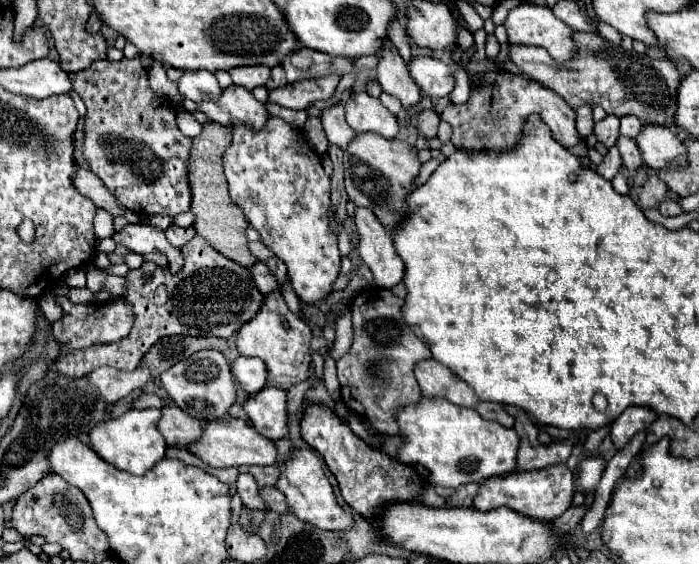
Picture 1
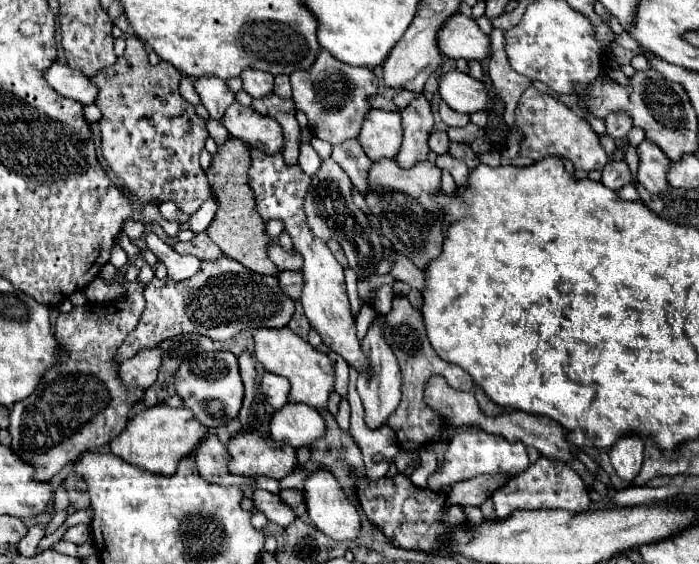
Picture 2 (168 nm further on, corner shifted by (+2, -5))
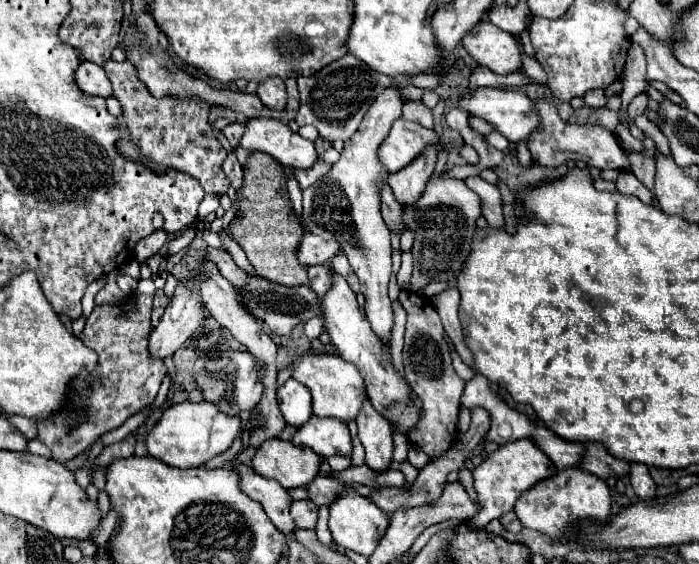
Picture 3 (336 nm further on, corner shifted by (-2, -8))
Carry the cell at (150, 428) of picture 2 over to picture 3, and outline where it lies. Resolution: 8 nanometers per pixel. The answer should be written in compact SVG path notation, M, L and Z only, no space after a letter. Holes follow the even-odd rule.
M181 402L169 406L159 422L151 428L145 438L149 456L175 468L197 468L213 456L225 452L241 430L239 416L227 416L219 412L211 402Z

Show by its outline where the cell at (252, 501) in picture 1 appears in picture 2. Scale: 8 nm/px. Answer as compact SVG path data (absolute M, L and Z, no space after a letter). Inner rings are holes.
M265 489L255 491L255 505L259 507L259 511L263 511L267 515L269 521L273 521L281 527L287 527L289 523L293 523L297 519L295 511L291 511L291 507L279 495L273 495Z

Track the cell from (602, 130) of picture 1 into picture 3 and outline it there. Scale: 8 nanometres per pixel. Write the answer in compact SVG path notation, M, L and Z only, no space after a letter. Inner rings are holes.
M639 94L639 96L635 96L635 98L631 100L631 104L627 106L627 120L633 122L635 116L643 114L645 110L647 110L647 94Z

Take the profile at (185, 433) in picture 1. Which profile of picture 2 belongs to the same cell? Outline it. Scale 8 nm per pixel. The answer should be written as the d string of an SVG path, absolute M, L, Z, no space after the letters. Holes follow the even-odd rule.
M211 433L191 455L199 467L199 473L203 475L203 479L217 483L217 485L247 485L251 489L255 489L255 479L253 477L237 477L233 473L229 473L227 463L229 463L229 453L227 447L217 439L215 433Z

